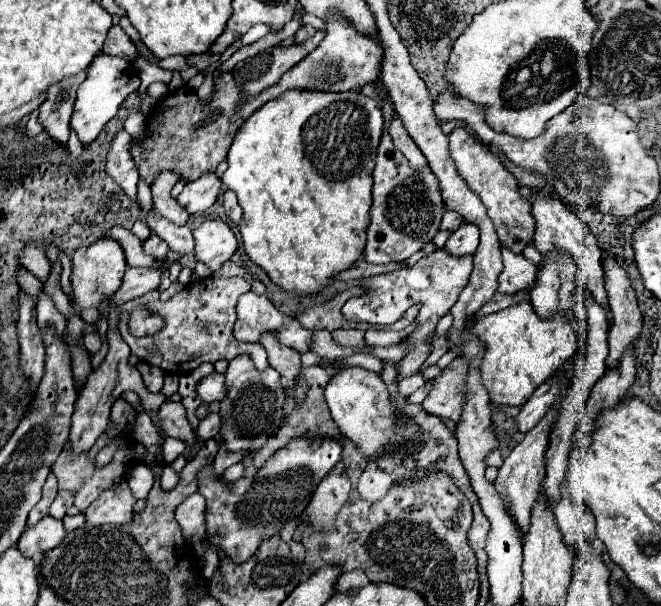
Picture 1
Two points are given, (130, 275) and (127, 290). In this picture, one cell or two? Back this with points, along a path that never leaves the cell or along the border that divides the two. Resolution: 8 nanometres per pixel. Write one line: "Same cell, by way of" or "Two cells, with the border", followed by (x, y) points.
Same cell, by way of (130, 283)

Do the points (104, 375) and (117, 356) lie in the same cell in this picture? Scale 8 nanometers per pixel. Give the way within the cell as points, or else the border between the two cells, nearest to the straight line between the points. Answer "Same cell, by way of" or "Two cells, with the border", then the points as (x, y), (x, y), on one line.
Same cell, by way of (113, 367)

